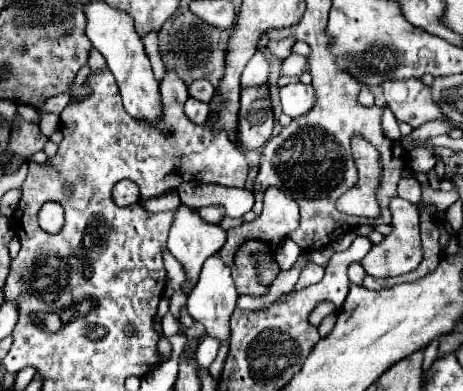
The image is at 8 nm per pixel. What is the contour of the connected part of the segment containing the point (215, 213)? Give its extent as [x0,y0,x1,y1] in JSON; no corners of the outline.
[199,207,225,223]

